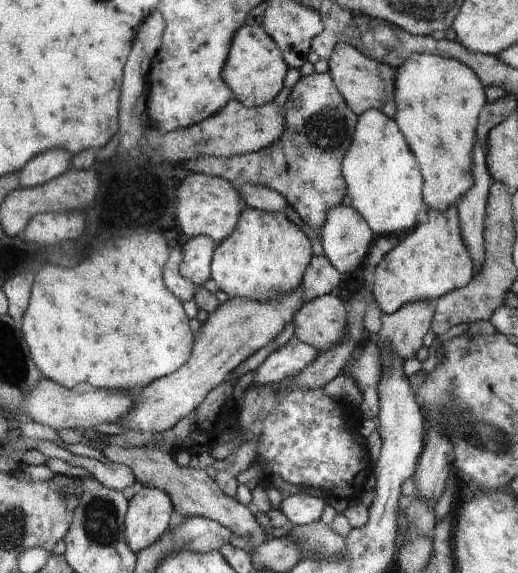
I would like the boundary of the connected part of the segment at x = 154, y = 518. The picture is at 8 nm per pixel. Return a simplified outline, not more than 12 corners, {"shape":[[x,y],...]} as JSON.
{"shape":[[160,489],[129,500],[125,537],[137,553],[167,532],[173,506]]}

